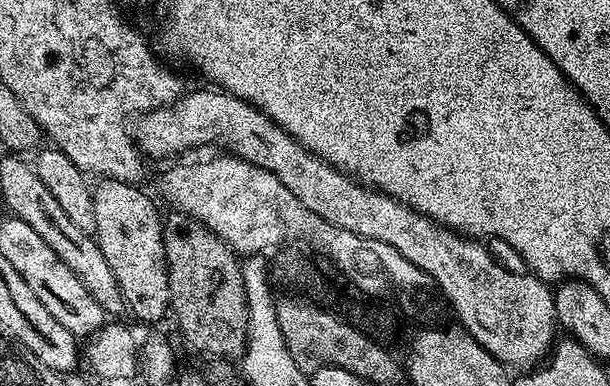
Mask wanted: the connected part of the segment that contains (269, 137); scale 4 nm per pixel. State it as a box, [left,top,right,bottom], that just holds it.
[135,90,559,369]

